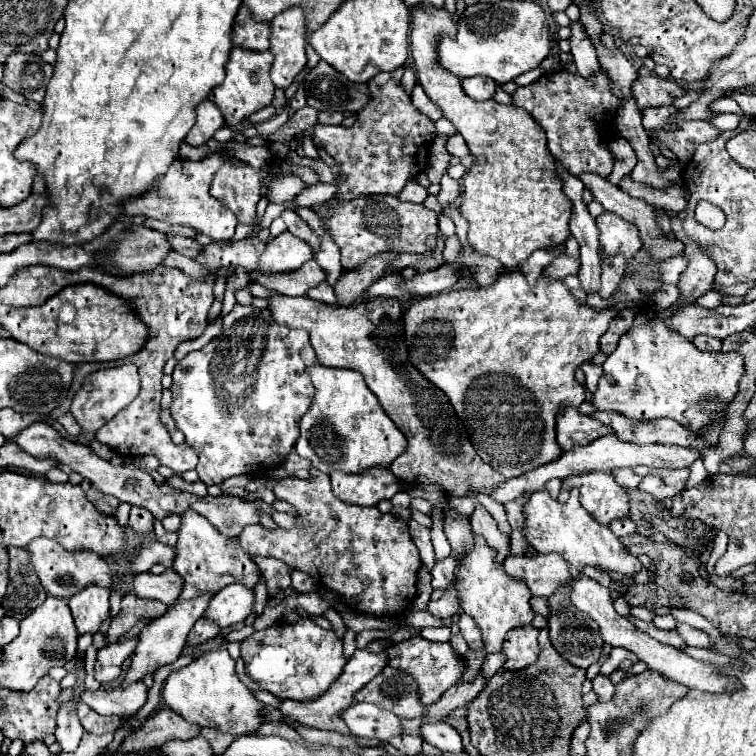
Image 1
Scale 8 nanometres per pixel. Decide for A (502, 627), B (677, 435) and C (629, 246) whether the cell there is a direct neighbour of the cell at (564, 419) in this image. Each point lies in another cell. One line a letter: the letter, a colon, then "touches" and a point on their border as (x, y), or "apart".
A: apart
B: touches (601, 422)
C: apart

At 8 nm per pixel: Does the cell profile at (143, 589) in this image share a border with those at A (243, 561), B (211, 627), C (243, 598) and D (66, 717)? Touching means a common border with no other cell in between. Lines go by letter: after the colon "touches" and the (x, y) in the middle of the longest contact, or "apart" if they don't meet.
A: touches (181, 578)
B: apart
C: apart
D: apart

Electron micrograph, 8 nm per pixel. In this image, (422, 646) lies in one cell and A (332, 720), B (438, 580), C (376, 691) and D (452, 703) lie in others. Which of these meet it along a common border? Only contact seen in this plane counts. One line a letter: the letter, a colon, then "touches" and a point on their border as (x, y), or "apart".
A: touches (396, 644)
B: apart
C: touches (414, 681)
D: touches (445, 691)

